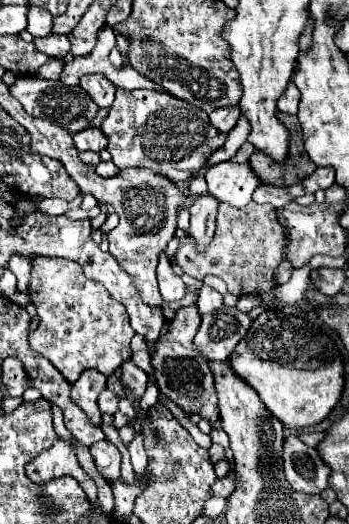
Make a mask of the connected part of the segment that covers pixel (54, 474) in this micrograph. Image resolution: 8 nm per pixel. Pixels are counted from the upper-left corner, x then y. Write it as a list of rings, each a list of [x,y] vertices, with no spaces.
[[[57,441],[51,449],[45,449],[45,453],[35,457],[27,465],[27,473],[33,483],[45,483],[45,481],[53,481],[63,475],[73,475],[73,479],[83,487],[87,497],[91,501],[97,499],[97,485],[81,469],[81,465],[77,461],[75,447],[69,441]]]

